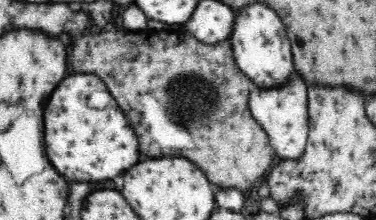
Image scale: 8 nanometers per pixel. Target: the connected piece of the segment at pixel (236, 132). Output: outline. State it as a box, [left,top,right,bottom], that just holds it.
[71,28,275,194]

